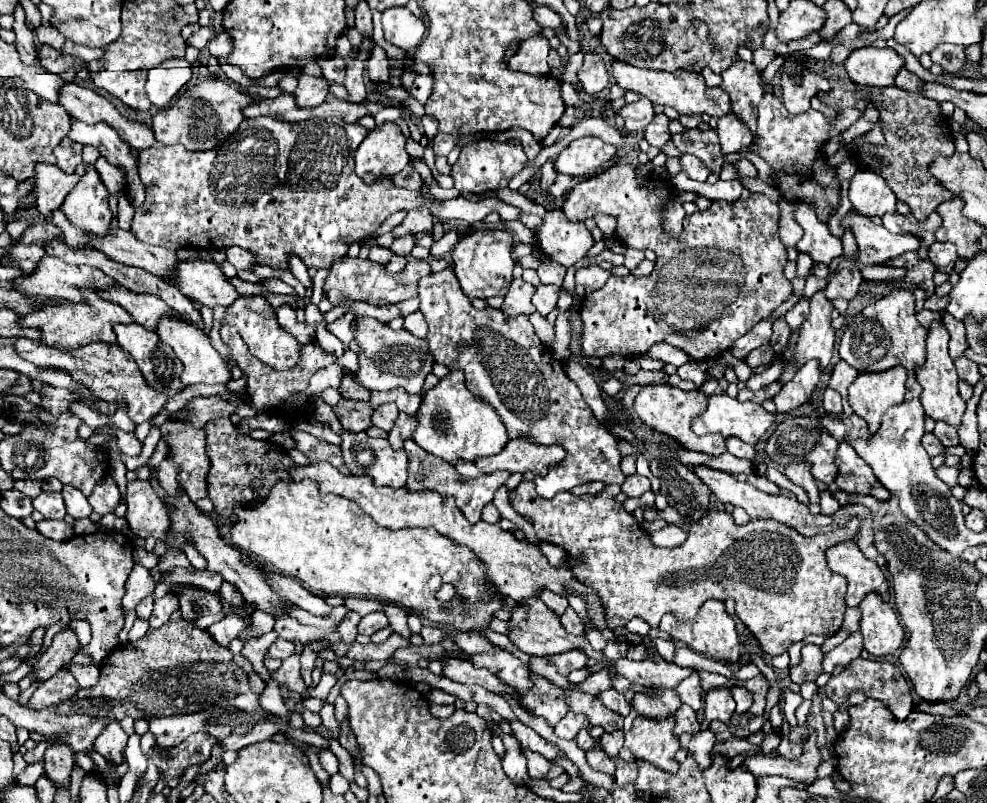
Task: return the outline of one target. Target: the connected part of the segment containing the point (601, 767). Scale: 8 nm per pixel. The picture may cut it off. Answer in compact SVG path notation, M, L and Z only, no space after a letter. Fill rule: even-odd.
M603 751L587 753L587 761L589 761L591 769L595 769L595 771L601 771L601 773L607 773L607 775L615 775L615 765L611 763L611 759Z

